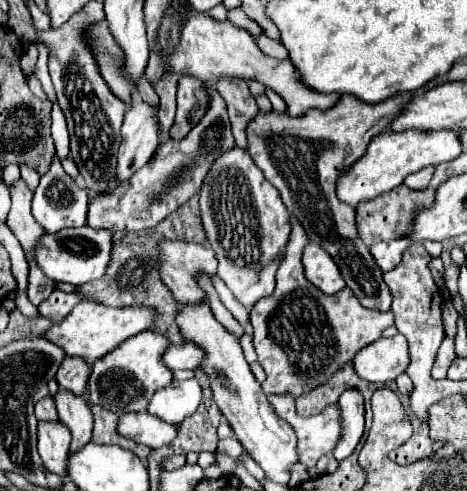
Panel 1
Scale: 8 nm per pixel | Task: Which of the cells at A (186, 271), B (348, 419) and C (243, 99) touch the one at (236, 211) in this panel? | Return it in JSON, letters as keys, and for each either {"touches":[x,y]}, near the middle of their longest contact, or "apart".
{"A":{"touches":[214,254]},"B":"apart","C":{"touches":[241,148]}}

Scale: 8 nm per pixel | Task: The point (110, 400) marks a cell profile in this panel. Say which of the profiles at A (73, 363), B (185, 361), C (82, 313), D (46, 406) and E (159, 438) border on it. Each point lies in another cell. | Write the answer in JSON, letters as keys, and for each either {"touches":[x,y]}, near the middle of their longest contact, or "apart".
{"A":{"touches":[88,376]},"B":{"touches":[164,359]},"C":{"touches":[119,344]},"D":"apart","E":{"touches":[133,411]}}

